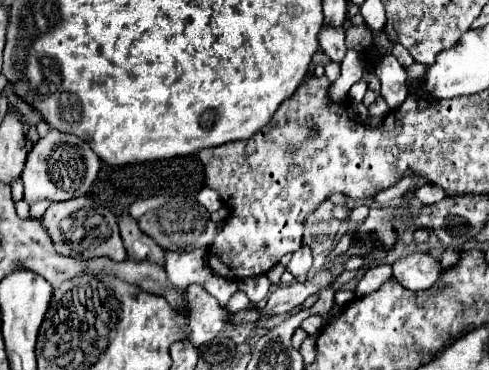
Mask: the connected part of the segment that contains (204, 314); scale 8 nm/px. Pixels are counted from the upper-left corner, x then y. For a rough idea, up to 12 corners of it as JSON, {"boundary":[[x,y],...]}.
{"boundary":[[190,285],[190,341],[200,347],[228,327],[230,315],[198,285]]}

